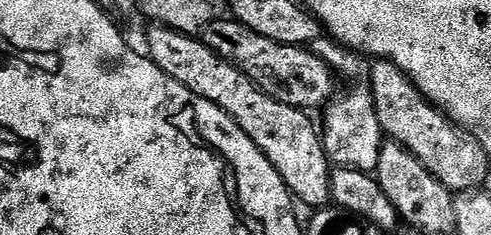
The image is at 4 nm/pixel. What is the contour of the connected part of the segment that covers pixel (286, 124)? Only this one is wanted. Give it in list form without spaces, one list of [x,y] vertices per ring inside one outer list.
[[[153,25],[148,34],[147,57],[162,68],[178,84],[190,88],[198,96],[210,100],[226,112],[246,136],[270,160],[272,167],[282,176],[288,193],[301,207],[324,208],[332,202],[333,163],[328,161],[321,131],[312,123],[313,115],[297,106],[282,104],[262,92],[238,68],[222,60],[199,37],[179,34],[166,26]]]

